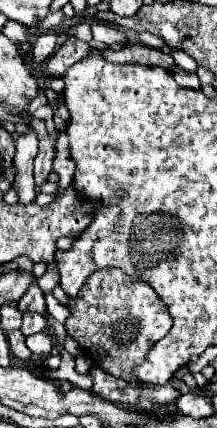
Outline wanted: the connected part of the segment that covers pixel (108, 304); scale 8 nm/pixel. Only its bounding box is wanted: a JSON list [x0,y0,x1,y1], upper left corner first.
[66,269,180,411]

